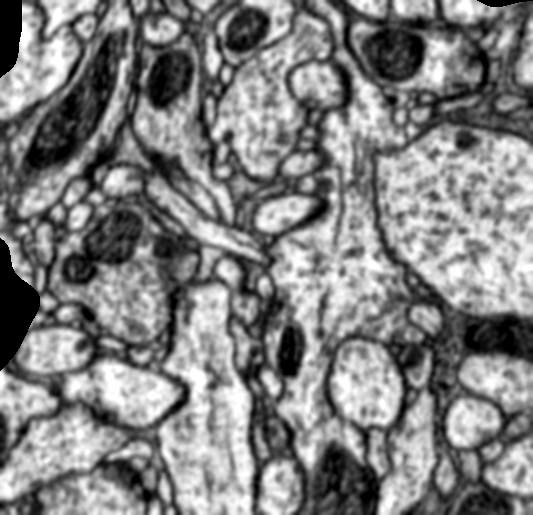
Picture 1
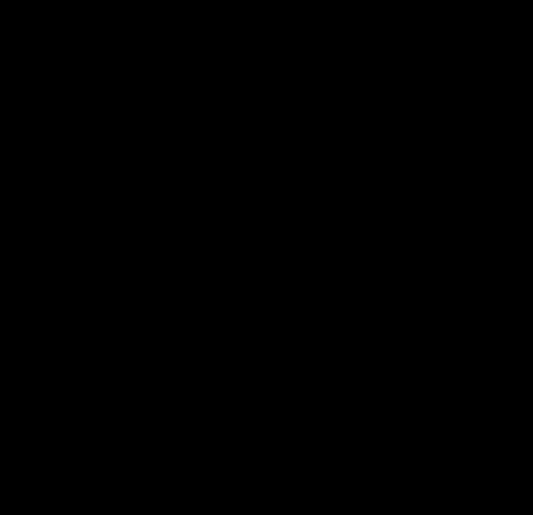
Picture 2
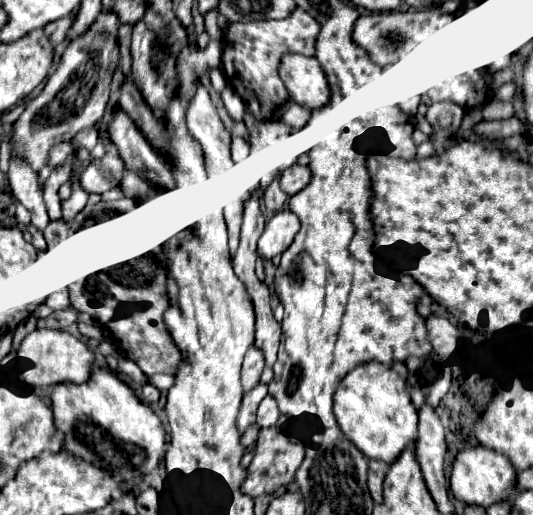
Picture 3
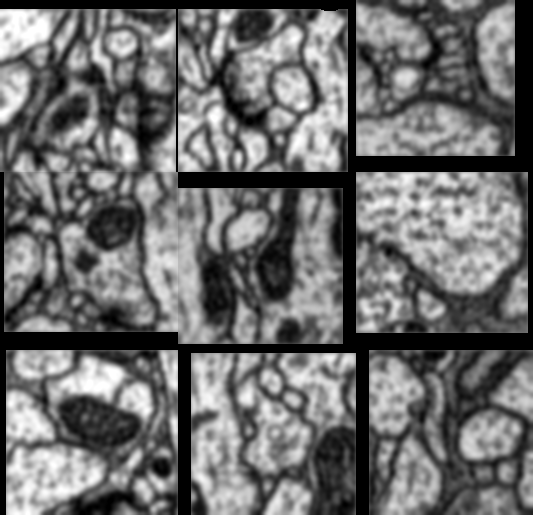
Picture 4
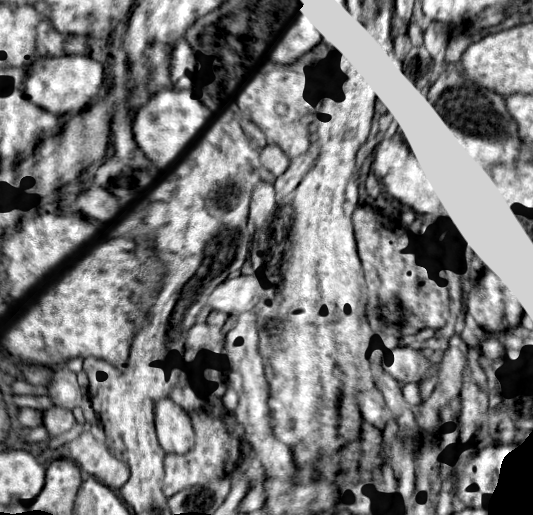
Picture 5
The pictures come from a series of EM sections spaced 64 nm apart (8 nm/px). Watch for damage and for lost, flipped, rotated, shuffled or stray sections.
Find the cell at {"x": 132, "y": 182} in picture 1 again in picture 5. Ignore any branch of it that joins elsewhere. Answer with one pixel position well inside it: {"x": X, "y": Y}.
{"x": 409, "y": 364}

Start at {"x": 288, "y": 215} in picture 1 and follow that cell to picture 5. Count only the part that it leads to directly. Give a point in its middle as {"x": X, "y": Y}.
{"x": 236, "y": 295}

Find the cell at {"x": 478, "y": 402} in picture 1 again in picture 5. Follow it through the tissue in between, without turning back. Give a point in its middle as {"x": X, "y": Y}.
{"x": 61, "y": 83}

